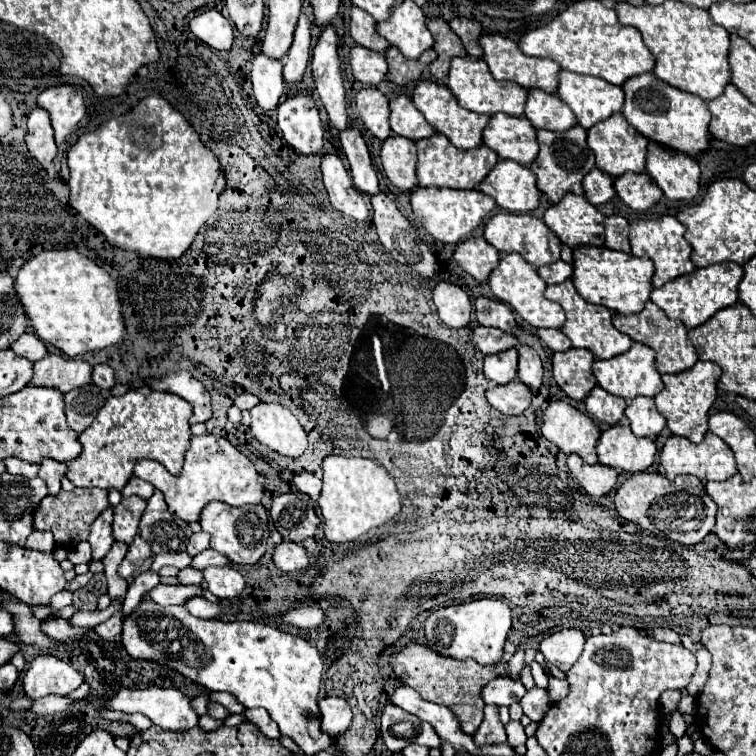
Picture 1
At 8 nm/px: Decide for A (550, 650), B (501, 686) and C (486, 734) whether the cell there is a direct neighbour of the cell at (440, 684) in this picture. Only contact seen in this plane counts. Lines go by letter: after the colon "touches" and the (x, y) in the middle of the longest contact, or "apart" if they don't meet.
A: apart
B: touches (483, 687)
C: touches (481, 721)

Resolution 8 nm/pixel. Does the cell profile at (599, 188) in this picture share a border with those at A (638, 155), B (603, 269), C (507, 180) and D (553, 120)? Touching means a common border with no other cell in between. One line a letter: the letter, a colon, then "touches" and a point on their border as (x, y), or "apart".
A: touches (604, 171)
B: apart
C: apart
D: apart

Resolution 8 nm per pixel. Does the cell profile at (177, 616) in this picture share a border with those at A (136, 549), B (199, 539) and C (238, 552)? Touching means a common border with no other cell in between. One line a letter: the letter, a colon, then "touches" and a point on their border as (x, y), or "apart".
A: apart
B: apart
C: apart

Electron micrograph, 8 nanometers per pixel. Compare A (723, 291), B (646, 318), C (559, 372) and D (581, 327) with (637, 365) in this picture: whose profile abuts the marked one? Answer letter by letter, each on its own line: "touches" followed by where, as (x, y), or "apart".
A: apart
B: touches (654, 351)
C: touches (593, 373)
D: touches (616, 355)

